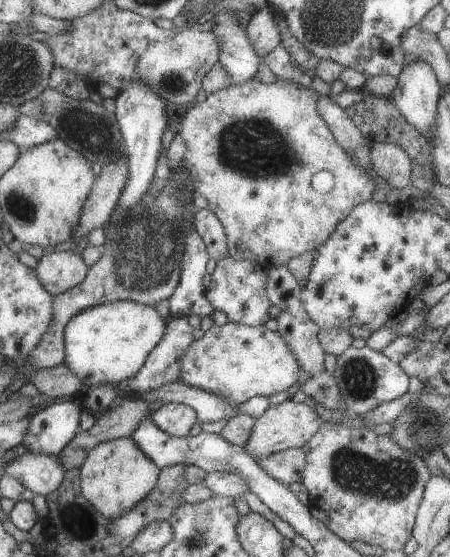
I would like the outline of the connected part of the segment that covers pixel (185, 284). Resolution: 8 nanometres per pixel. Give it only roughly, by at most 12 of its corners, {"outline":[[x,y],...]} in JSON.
{"outline":[[186,224],[169,317],[210,315],[202,275],[208,254]]}

